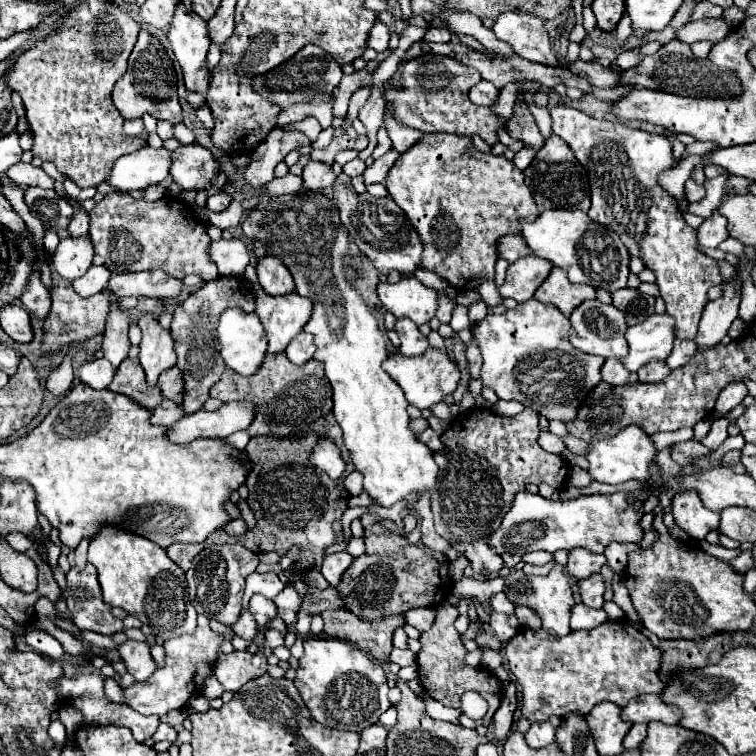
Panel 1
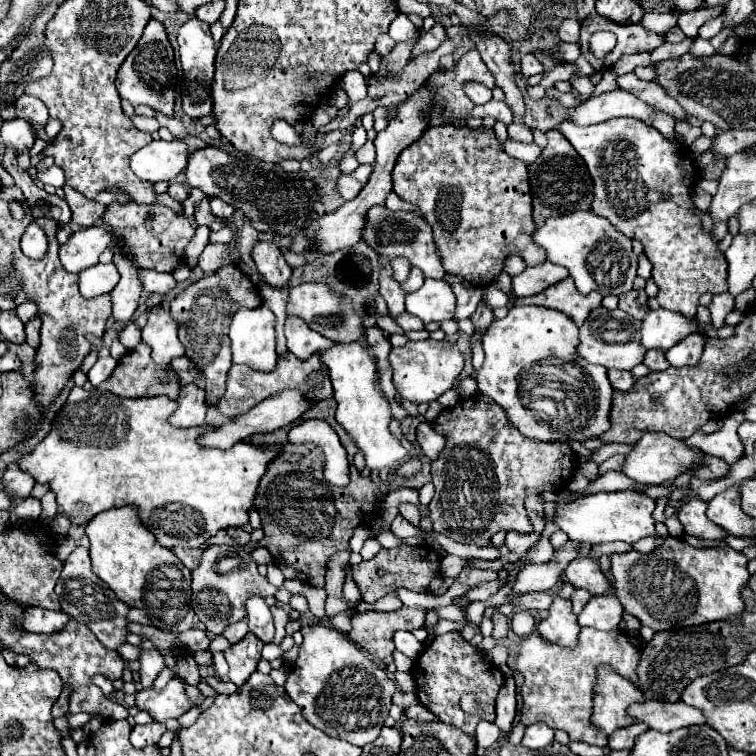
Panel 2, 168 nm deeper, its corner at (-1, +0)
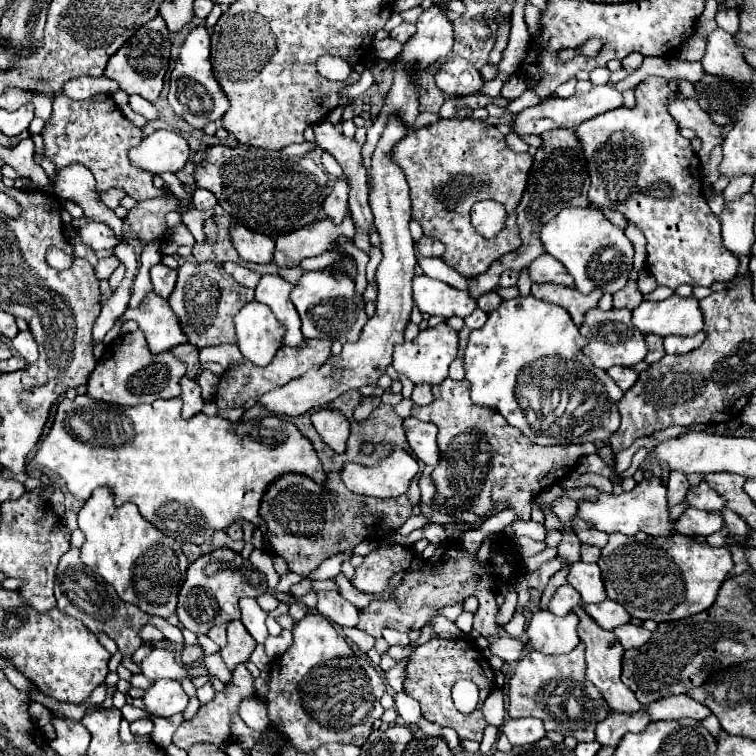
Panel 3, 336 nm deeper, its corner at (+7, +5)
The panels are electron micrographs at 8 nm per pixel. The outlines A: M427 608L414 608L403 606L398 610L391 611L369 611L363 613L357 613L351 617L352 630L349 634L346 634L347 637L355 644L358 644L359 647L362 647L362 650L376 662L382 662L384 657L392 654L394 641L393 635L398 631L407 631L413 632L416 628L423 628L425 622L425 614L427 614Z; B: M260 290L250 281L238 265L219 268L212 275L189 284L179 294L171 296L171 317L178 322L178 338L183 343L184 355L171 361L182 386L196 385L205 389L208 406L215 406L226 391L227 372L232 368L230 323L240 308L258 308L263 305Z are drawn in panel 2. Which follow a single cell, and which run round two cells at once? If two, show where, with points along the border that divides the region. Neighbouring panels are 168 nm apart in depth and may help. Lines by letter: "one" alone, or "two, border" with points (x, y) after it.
A: one
B: two, border (183, 355), (202, 374), (204, 388)

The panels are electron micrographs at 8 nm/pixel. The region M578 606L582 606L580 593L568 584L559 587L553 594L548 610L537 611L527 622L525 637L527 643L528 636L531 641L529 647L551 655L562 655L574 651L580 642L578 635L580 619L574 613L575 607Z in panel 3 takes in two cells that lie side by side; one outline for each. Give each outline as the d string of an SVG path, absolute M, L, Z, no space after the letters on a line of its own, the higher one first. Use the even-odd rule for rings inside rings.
M566 584L559 587L555 591L555 594L553 594L548 611L559 617L564 617L570 611L574 611L575 607L578 606L582 606L580 593L571 587L571 585Z
M540 610L527 622L526 641L529 647L551 655L562 655L574 651L580 642L579 617L574 611L559 617L551 611Z

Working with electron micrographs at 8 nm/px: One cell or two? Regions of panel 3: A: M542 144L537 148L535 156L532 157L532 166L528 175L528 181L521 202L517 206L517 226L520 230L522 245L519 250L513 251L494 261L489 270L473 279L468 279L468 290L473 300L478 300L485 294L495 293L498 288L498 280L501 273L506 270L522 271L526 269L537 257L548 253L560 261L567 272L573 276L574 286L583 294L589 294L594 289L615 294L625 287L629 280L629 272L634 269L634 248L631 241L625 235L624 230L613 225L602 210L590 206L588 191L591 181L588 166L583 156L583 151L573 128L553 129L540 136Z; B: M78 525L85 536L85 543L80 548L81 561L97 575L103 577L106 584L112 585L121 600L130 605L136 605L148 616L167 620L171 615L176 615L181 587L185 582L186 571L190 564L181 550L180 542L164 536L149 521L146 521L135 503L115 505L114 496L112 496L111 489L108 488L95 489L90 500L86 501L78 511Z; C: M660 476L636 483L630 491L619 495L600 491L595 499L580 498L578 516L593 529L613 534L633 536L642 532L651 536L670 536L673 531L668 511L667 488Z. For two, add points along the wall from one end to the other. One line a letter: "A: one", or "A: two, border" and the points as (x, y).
A: two, border (589, 206), (565, 206), (539, 230), (540, 243), (546, 251)
B: one
C: one

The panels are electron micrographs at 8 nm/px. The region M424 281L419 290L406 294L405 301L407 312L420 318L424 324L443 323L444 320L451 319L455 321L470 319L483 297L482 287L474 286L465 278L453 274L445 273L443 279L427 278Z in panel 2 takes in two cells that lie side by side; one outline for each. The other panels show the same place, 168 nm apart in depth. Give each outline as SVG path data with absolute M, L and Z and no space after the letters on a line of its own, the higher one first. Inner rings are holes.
M445 273L445 277L442 280L450 283L451 291L455 294L456 311L454 320L470 319L477 306L481 303L483 297L482 287L474 286L465 278L449 273Z
M434 278L424 281L419 290L406 294L407 312L420 318L424 324L454 319L456 299L450 283Z

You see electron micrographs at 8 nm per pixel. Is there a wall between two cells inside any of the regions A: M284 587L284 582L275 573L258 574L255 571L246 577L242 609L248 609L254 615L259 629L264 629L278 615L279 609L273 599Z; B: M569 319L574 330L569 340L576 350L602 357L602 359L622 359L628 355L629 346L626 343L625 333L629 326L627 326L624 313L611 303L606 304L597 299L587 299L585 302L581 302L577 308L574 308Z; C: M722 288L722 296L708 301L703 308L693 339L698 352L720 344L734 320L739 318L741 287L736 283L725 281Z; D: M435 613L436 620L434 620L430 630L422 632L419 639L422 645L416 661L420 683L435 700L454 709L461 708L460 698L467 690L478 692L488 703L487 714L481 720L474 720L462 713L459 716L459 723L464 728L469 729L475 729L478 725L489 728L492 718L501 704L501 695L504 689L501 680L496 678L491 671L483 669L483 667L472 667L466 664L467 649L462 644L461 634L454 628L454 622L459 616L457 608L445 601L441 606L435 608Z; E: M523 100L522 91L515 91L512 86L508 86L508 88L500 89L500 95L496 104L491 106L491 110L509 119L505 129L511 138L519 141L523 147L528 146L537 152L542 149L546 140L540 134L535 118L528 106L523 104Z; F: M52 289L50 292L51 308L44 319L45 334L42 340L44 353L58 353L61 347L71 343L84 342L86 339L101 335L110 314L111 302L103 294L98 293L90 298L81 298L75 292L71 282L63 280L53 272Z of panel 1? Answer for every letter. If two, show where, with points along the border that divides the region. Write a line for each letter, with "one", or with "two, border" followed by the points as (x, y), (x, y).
A: two, border (272, 599), (265, 595), (255, 594), (248, 601), (247, 608)
B: one
C: one
D: one
E: two, border (517, 91), (516, 100), (508, 118)
F: one

